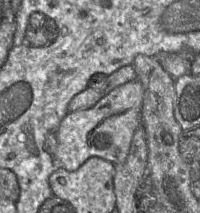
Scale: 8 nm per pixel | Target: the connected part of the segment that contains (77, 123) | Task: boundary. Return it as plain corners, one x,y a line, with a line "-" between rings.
135,79
114,88
91,108
68,112
56,130
57,146
52,156
57,165
74,171
94,156
113,164
123,162
129,152
135,130
142,125
143,96
143,86

